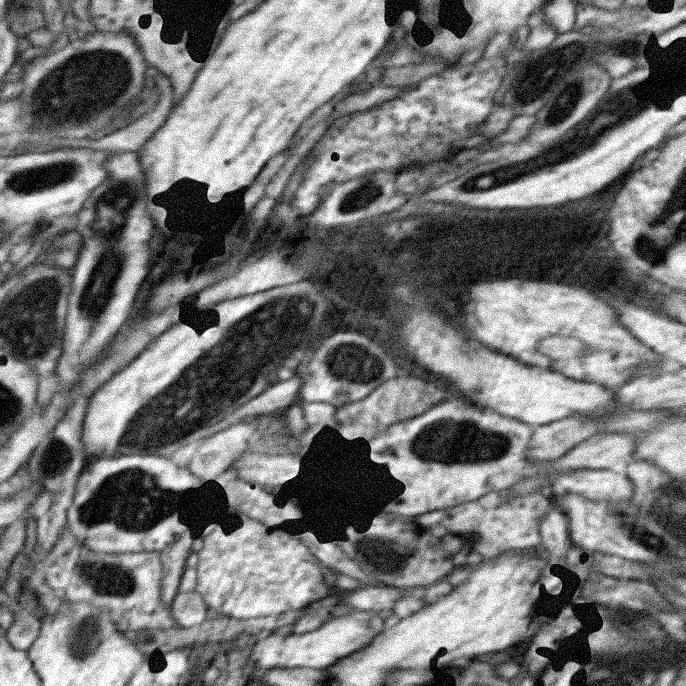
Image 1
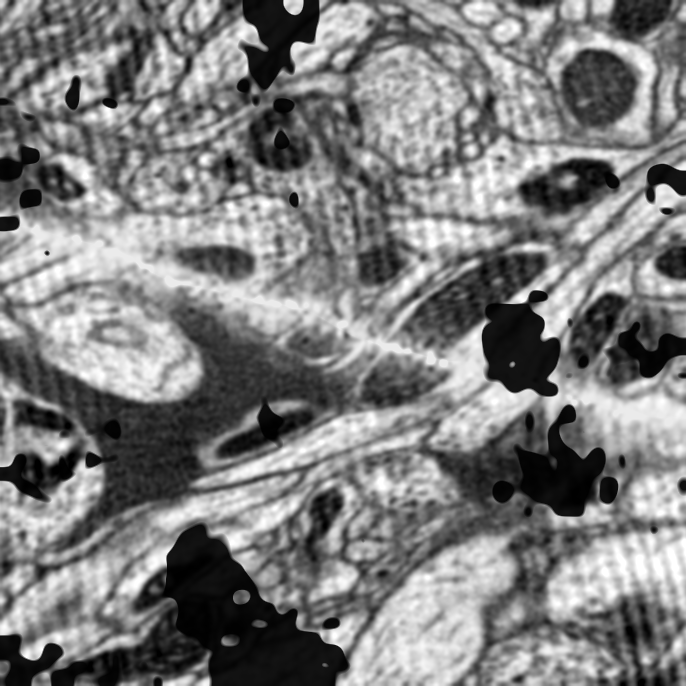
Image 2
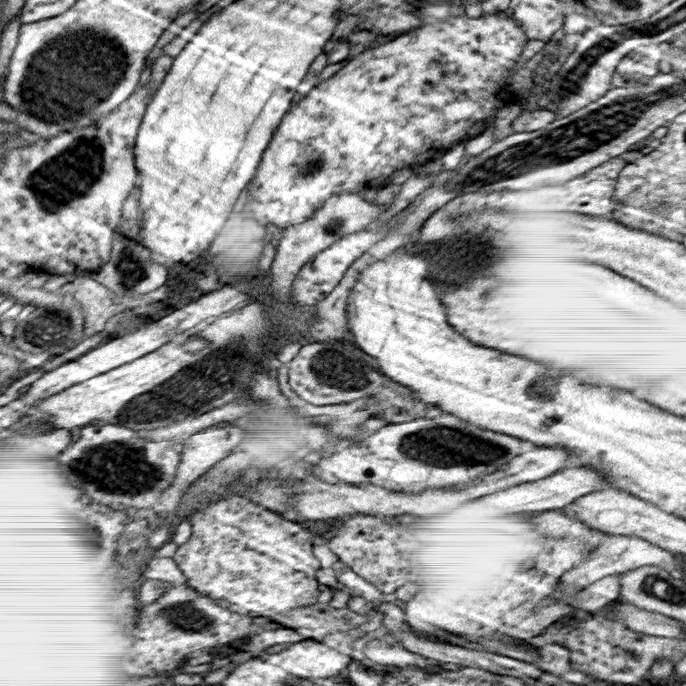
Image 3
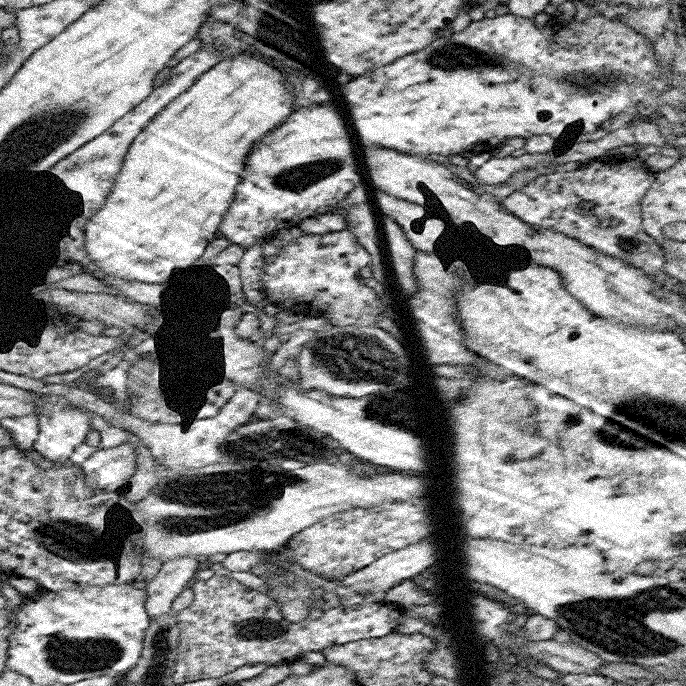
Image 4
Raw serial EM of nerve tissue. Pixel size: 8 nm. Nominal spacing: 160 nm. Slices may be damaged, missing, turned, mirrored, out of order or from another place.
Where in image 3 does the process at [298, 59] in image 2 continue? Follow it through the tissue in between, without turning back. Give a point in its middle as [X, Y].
[317, 658]

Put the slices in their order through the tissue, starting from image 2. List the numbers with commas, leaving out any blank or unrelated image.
2, 1, 3, 4

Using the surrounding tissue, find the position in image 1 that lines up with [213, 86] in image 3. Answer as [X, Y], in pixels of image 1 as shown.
[225, 99]

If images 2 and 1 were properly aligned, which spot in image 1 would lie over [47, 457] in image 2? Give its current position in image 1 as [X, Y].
[673, 240]

